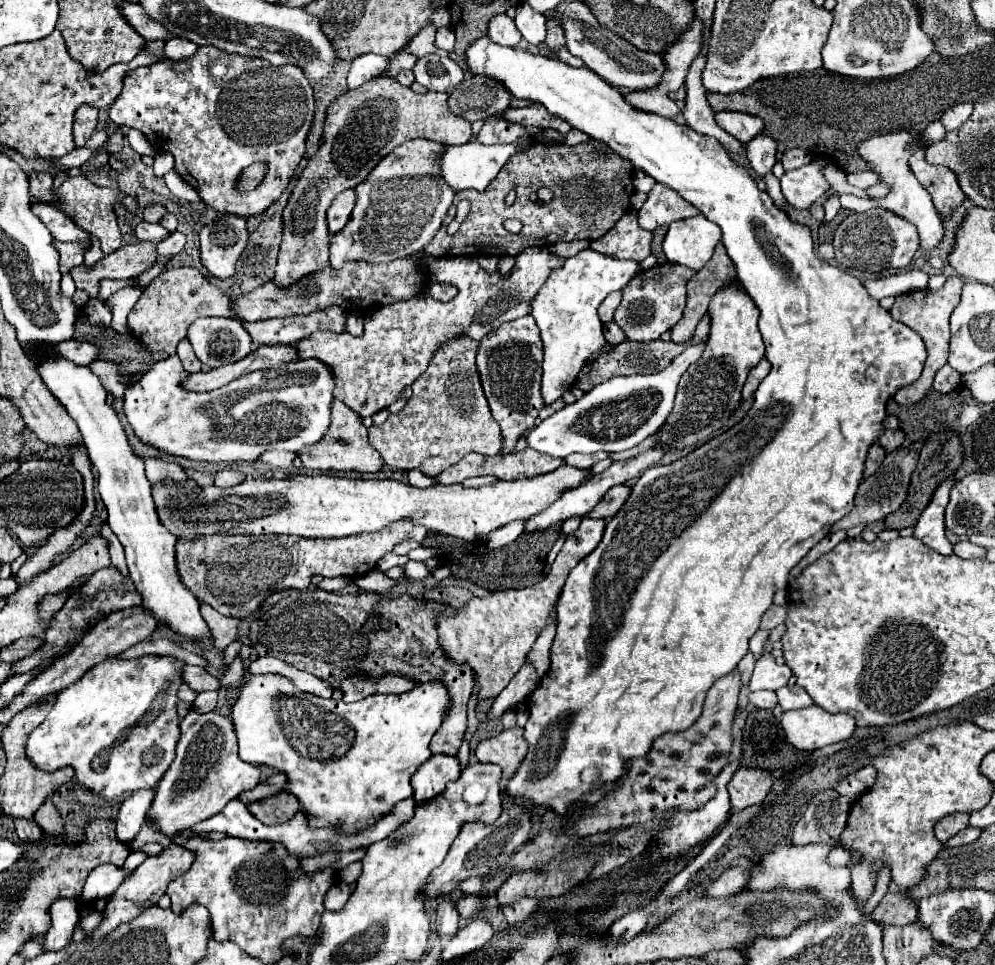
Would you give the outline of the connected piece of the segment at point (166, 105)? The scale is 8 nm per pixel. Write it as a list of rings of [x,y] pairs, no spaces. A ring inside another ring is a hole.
[[[200,46],[196,50],[196,54],[192,54],[190,58],[184,60],[162,60],[156,64],[150,64],[146,68],[136,68],[130,74],[126,74],[124,78],[124,88],[118,96],[118,100],[112,104],[110,108],[110,118],[114,124],[118,126],[130,126],[140,130],[148,142],[158,150],[158,152],[172,152],[172,156],[176,158],[176,172],[182,176],[182,180],[186,184],[190,184],[192,188],[196,188],[196,192],[200,192],[202,202],[206,202],[208,206],[220,210],[220,212],[232,212],[236,216],[256,216],[262,214],[288,186],[294,170],[298,168],[300,160],[304,158],[304,146],[306,146],[306,136],[312,124],[312,116],[314,116],[314,94],[312,94],[312,86],[308,82],[308,78],[304,76],[302,68],[294,66],[294,64],[286,64],[286,66],[274,66],[268,60],[262,58],[254,58],[254,56],[242,56],[242,54],[228,54],[224,50],[218,50],[214,46]],[[254,162],[266,162],[268,164],[268,174],[262,180],[262,184],[250,192],[238,192],[236,190],[236,180],[240,178],[242,170]]]

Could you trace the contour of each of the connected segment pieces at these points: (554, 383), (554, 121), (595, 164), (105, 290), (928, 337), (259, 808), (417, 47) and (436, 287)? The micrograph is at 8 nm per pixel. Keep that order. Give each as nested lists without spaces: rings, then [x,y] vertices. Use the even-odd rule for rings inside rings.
[[[590,248],[578,252],[572,258],[566,258],[562,266],[552,270],[546,284],[530,302],[530,314],[536,320],[544,342],[544,404],[552,404],[554,400],[562,398],[562,394],[576,382],[576,376],[588,362],[588,358],[606,344],[602,334],[602,322],[598,318],[598,306],[610,292],[622,290],[624,284],[630,282],[638,270],[640,266],[634,262],[614,260]]]
[[[530,104],[524,108],[508,108],[506,112],[500,114],[500,118],[508,120],[508,122],[516,122],[520,126],[538,126],[538,128],[554,128],[562,134],[568,132],[568,124],[556,116],[552,116],[550,112],[546,112],[546,108],[542,108],[542,104]]]
[[[590,142],[578,144],[578,146],[566,146],[566,144],[534,144],[524,152],[514,154],[502,168],[502,172],[486,186],[484,192],[478,190],[466,190],[458,192],[454,196],[454,204],[460,200],[470,200],[472,210],[466,216],[466,220],[460,224],[460,230],[456,234],[448,234],[446,226],[456,216],[456,206],[452,206],[446,214],[446,220],[442,222],[442,228],[438,230],[438,236],[424,248],[426,254],[432,254],[436,258],[442,256],[516,256],[528,246],[540,244],[540,246],[552,246],[562,240],[596,240],[604,236],[620,218],[630,210],[630,196],[634,194],[632,186],[632,174],[634,166],[622,158],[618,152],[608,148],[606,144],[600,144],[598,148]],[[538,188],[550,188],[554,192],[554,198],[544,204],[538,200],[536,192]],[[510,190],[516,190],[516,202],[512,206],[506,206],[506,194]],[[506,218],[518,218],[522,222],[520,234],[510,234],[504,230],[502,222]]]
[[[136,278],[120,280],[120,282],[102,282],[100,284],[100,300],[110,298],[114,292],[118,292],[120,288],[126,288],[126,286],[136,286]]]
[[[950,276],[950,278],[944,282],[944,286],[942,286],[940,290],[916,290],[916,292],[900,294],[900,296],[896,298],[894,306],[890,308],[892,318],[904,322],[904,324],[910,326],[914,332],[918,332],[918,334],[922,336],[922,340],[926,342],[926,350],[928,350],[928,360],[926,360],[924,372],[922,372],[922,376],[918,378],[918,382],[910,384],[910,388],[898,390],[898,394],[894,396],[894,400],[896,400],[900,406],[910,406],[910,404],[920,402],[920,400],[928,394],[928,390],[932,388],[932,382],[934,382],[936,372],[948,362],[948,344],[950,344],[948,320],[950,320],[952,310],[954,310],[954,308],[958,306],[958,302],[960,302],[962,286],[964,286],[964,282],[962,282],[958,276]]]
[[[280,792],[280,794],[268,796],[264,800],[252,802],[248,806],[248,810],[262,824],[274,826],[274,824],[290,820],[298,812],[298,800],[294,800],[294,796],[286,796],[284,792]]]
[[[428,24],[410,41],[408,45],[403,47],[403,52],[415,55],[417,58],[426,54],[434,53],[442,57],[449,56],[446,50],[439,49],[435,46],[435,34],[437,28],[434,25]]]
[[[430,282],[428,284],[428,294],[434,298],[434,300],[440,300],[440,302],[448,302],[456,296],[456,286],[450,286],[450,284],[438,284],[438,282]]]

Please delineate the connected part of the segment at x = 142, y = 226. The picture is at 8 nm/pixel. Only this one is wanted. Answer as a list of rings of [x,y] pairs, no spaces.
[[[140,222],[136,226],[136,236],[138,240],[160,240],[164,238],[168,232],[160,226],[160,224],[150,224],[150,222]]]

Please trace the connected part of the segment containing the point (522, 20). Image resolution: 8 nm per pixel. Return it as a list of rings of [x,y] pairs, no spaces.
[[[522,4],[516,8],[514,24],[520,30],[520,34],[534,46],[544,42],[546,38],[546,18],[540,12],[534,12],[530,4]]]

